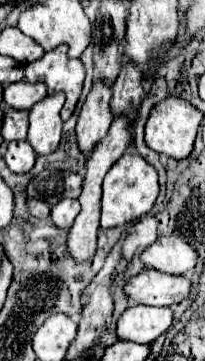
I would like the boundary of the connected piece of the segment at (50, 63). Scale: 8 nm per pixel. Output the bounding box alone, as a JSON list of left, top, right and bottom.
[25,45,85,121]

